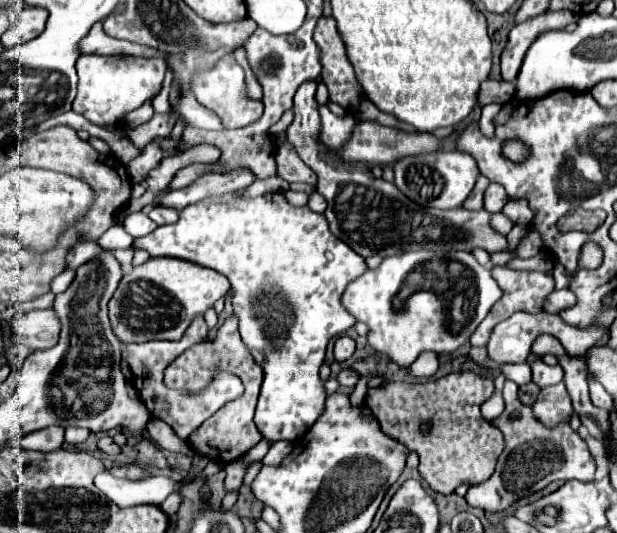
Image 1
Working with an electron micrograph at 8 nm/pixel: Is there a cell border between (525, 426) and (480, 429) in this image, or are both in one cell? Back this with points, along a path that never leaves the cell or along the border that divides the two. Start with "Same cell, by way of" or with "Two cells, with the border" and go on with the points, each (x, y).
Two cells, with the border (470, 486), (486, 482), (486, 479), (493, 475), (498, 457), (504, 450), (502, 431), (490, 423)

